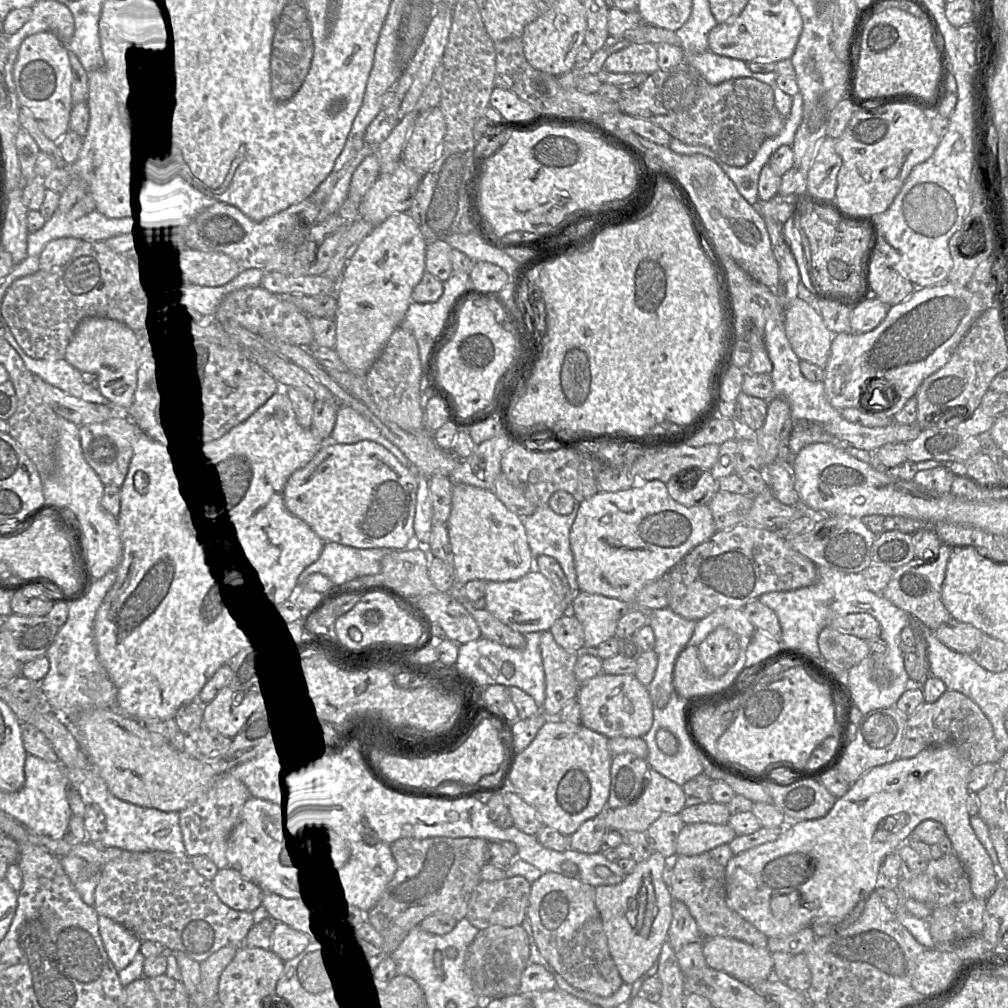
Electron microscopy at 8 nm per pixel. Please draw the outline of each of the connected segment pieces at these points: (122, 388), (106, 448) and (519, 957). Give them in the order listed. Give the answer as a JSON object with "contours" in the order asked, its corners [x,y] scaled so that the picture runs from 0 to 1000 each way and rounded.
{"contours":[[[[85,314],[77,321],[63,356],[81,370],[95,371],[99,390],[126,409],[136,385],[141,344],[140,330],[125,321],[108,315]]],[[[111,414],[100,420],[91,420],[78,424],[80,444],[86,459],[104,481],[119,483],[126,472],[133,450],[134,424],[129,414]]],[[[487,919],[475,923],[461,950],[461,964],[471,987],[481,993],[515,984],[518,965],[525,956],[525,945],[523,926],[517,919]]]]}

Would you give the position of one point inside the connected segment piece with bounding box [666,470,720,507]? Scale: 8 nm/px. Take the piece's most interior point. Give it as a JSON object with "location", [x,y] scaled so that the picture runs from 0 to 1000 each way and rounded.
{"location":[697,486]}

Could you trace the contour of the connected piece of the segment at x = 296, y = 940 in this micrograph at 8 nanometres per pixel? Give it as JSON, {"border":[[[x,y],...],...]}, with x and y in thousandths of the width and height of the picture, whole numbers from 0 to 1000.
{"border":[[[275,915],[269,942],[283,954],[300,945],[308,935],[303,926],[283,916]]]}

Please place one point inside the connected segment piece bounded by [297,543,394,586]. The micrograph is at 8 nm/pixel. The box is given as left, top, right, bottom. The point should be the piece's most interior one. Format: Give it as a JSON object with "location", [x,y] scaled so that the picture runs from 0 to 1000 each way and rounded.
{"location":[337,560]}

